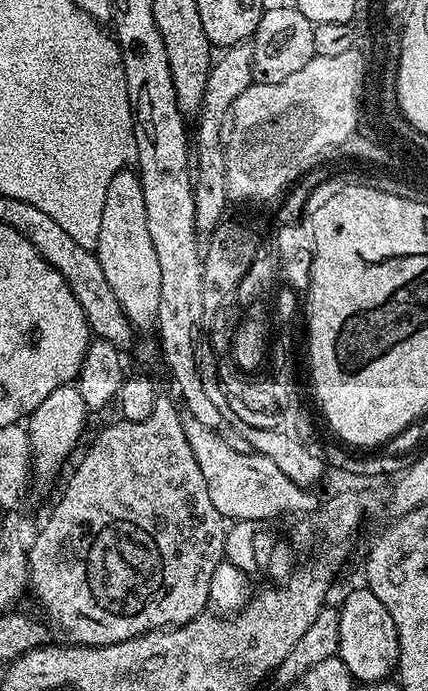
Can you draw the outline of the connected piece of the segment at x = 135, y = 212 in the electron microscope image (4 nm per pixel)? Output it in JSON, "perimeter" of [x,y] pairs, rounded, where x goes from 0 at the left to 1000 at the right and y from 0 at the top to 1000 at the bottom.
{"perimeter":[[[292,246],[257,258],[257,269],[248,274],[248,292],[238,298],[238,329],[229,331],[229,350],[220,363],[238,385],[238,397],[248,397],[248,408],[257,408],[257,420],[266,420],[266,431],[276,431],[311,476],[353,476],[369,454],[369,431],[379,431],[379,395],[369,385],[369,368],[360,368],[360,349],[350,346],[350,333],[341,323],[341,291],[332,288],[327,256],[315,247]]]}

